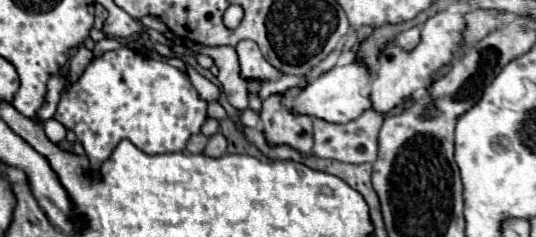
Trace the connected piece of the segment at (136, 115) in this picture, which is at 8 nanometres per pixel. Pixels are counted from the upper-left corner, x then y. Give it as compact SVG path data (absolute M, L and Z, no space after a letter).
M115 49L91 61L71 89L61 93L55 119L75 131L85 147L93 171L113 153L121 139L129 139L145 153L185 151L191 135L207 119L207 103L199 99L185 73L165 61L153 61L133 49Z

